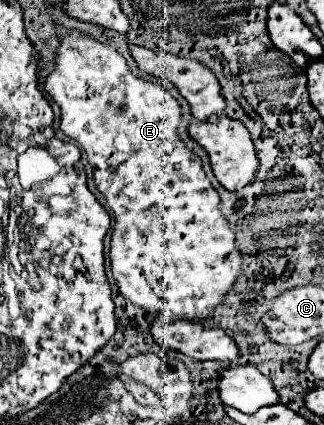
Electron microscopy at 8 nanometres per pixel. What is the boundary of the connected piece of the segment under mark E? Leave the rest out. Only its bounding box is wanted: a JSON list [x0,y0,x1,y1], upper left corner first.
[45,30,243,320]

